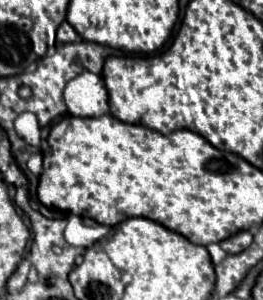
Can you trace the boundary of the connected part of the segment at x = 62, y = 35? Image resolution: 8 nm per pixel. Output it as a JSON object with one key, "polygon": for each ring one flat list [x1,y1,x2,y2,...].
{"polygon":[[63,21,63,23,59,25,59,29,57,29,57,39,59,39,61,43,73,43,73,41,79,39,79,35,77,35,77,31,75,31,67,21]]}

